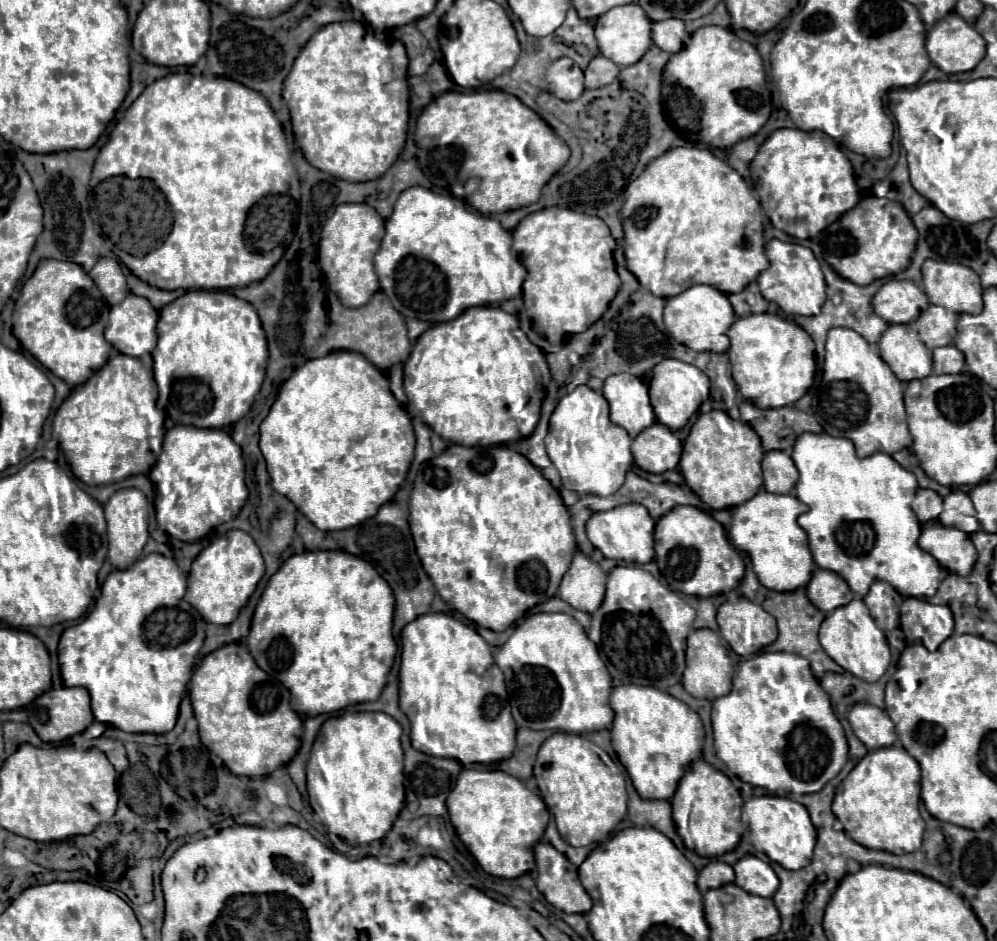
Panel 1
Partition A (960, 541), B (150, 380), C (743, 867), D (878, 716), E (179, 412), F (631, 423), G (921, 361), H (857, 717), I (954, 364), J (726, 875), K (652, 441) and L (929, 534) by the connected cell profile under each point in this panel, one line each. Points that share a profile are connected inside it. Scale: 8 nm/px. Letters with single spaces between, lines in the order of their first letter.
A L
B
C
D H
E
F
G
I
J
K

